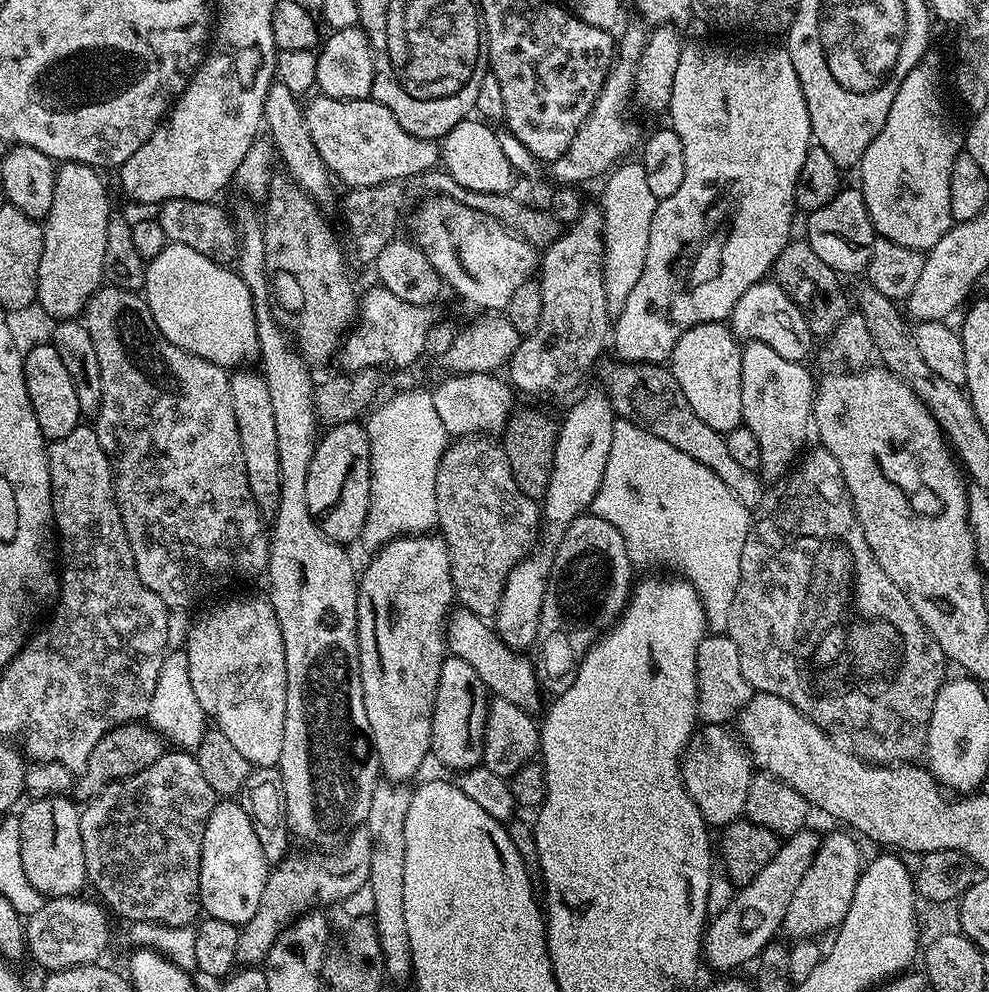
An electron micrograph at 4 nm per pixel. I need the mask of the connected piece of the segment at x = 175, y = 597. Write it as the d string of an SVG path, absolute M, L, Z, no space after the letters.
M102 286L88 300L82 313L82 322L86 330L90 330L90 338L94 341L94 351L98 353L98 370L102 370L102 402L94 417L96 437L112 467L112 485L116 487L116 505L122 518L122 526L126 530L126 538L130 542L130 550L134 554L134 562L138 570L138 578L170 610L192 610L199 600L236 584L239 580L252 580L255 576L263 577L268 571L268 546L270 532L266 527L265 517L254 502L254 494L246 482L246 462L242 454L242 442L238 442L238 422L234 422L234 402L228 381L229 373L219 368L214 362L206 362L206 358L191 356L186 350L174 346L158 330L154 318L148 309L148 302L143 295L127 292L121 288Z

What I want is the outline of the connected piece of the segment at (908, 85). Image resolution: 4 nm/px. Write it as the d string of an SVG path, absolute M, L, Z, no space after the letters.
M931 58L922 59L910 74L906 74L906 78L902 78L902 86L898 86L898 94L894 94L894 102L890 105L890 114L886 114L886 126L882 126L878 138L870 142L868 155L862 157L858 165L858 187L866 198L866 210L870 210L877 237L893 240L898 246L910 247L923 254L934 247L954 225L950 210L950 174L960 155L962 136L956 133L944 109L940 68Z

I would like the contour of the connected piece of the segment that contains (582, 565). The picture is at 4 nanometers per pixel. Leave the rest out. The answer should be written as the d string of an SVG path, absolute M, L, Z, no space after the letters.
M585 514L570 522L570 530L566 530L566 538L558 546L548 575L536 635L540 648L538 677L545 689L559 689L560 675L575 673L593 644L619 620L632 595L632 571L634 565L628 557L626 542L606 518Z

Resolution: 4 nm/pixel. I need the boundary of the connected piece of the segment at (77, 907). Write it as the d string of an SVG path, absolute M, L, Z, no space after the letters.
M82 896L49 897L34 914L25 919L25 945L37 965L48 972L57 972L76 965L97 963L102 958L100 956L105 952L110 940L109 913L101 903L94 902L82 899Z

